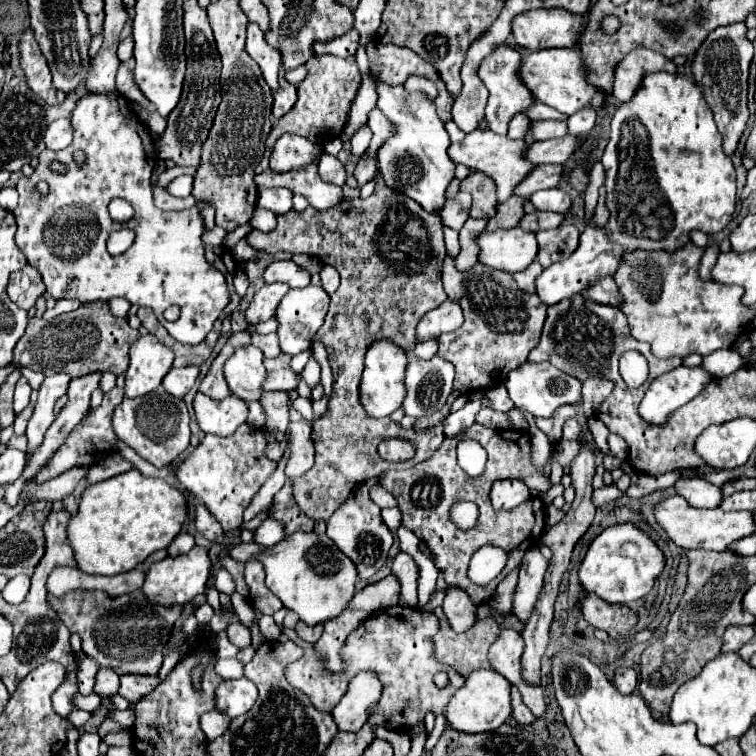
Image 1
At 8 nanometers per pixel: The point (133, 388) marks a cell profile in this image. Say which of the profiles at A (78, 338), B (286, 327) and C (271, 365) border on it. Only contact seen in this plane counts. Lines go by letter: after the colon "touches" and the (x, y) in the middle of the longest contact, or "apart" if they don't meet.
A: touches (128, 354)
B: apart
C: apart

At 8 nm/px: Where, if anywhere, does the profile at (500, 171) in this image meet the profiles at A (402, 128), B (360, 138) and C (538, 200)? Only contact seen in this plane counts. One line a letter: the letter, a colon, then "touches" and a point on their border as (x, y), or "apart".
A: touches (449, 156)
B: apart
C: apart

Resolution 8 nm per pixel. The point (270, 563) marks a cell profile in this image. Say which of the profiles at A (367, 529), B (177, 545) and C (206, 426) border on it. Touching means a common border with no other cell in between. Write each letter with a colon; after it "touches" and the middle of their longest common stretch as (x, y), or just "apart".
A: touches (344, 554)
B: apart
C: apart

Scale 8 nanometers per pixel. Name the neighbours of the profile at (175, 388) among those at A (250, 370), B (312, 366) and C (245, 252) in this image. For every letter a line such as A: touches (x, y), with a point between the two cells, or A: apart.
A: apart
B: apart
C: apart

